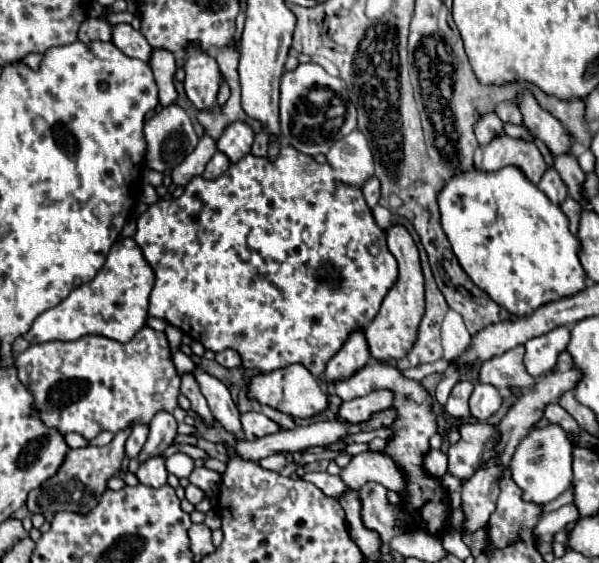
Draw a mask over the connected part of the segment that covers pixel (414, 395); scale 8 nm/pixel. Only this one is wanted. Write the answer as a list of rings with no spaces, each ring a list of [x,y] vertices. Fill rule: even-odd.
[[[370,360],[362,370],[358,370],[346,382],[336,382],[336,394],[342,400],[360,398],[360,396],[366,396],[366,394],[370,394],[374,390],[390,390],[394,394],[392,408],[396,412],[396,418],[390,424],[394,434],[386,442],[384,454],[394,460],[394,464],[398,466],[398,470],[404,474],[404,480],[406,480],[404,494],[388,490],[388,502],[398,506],[406,516],[410,516],[412,528],[426,530],[432,536],[442,538],[446,534],[446,530],[448,530],[450,498],[448,498],[448,492],[442,486],[442,482],[436,476],[432,476],[432,474],[428,474],[424,470],[424,456],[430,452],[430,438],[438,430],[436,414],[432,412],[432,402],[428,400],[428,392],[418,380],[404,378],[398,368],[394,368],[390,364],[376,362],[376,360]]]

